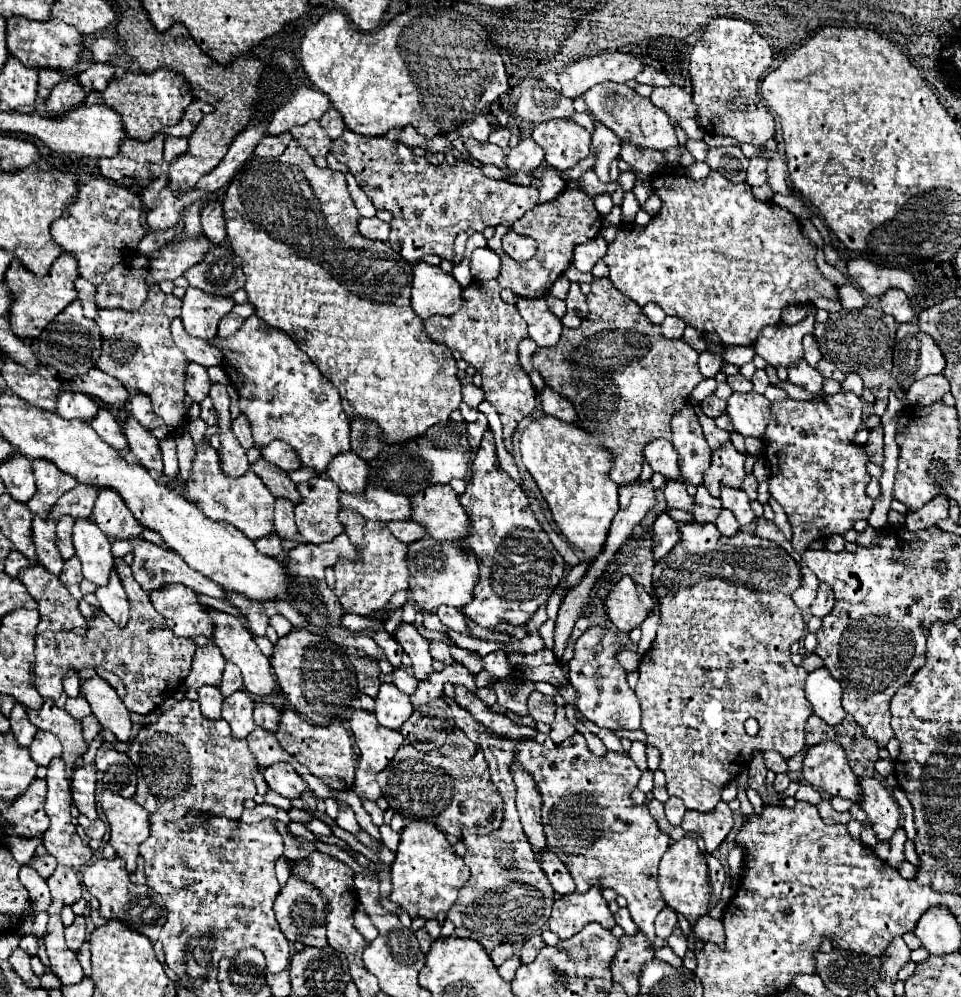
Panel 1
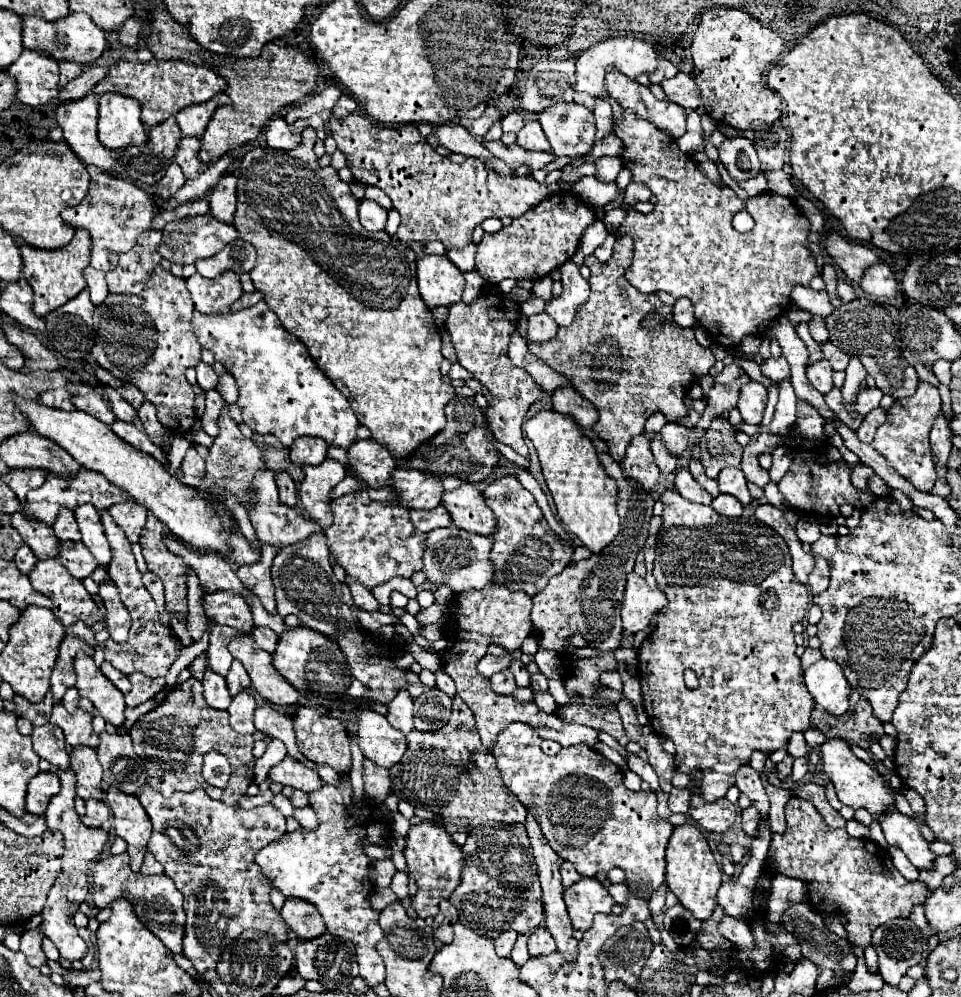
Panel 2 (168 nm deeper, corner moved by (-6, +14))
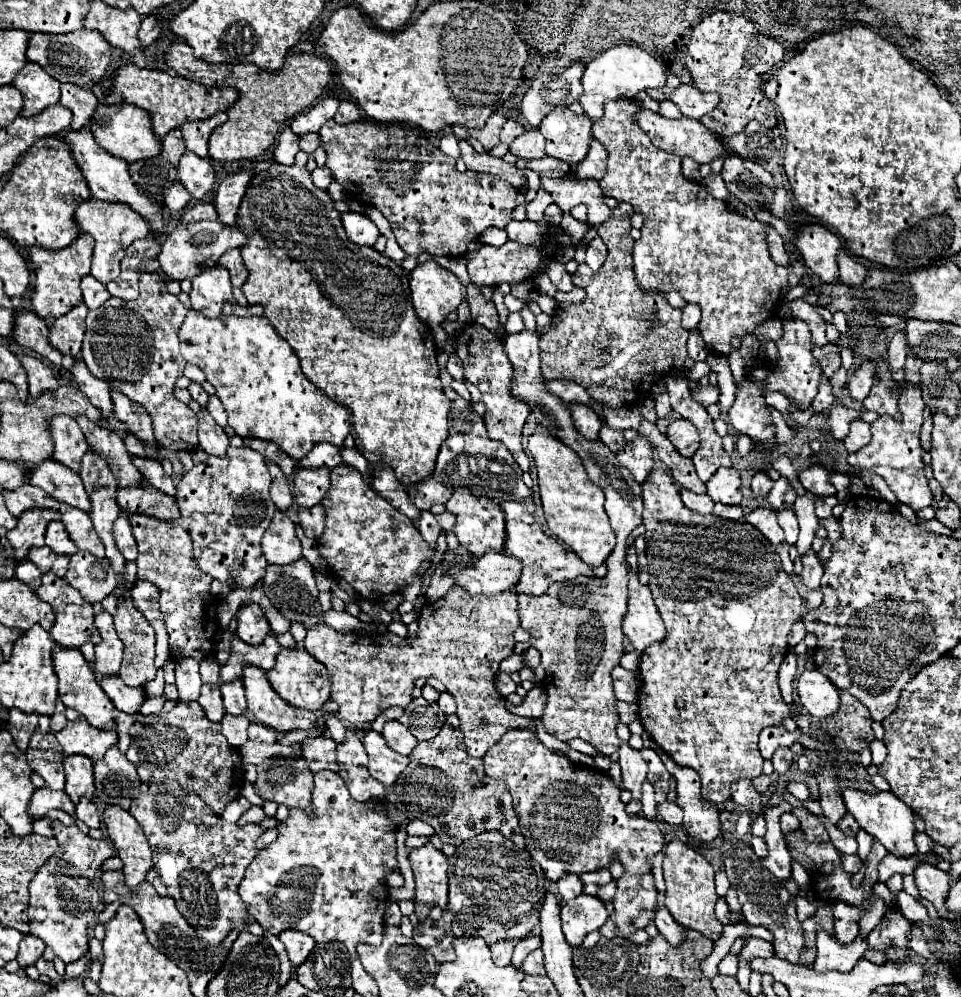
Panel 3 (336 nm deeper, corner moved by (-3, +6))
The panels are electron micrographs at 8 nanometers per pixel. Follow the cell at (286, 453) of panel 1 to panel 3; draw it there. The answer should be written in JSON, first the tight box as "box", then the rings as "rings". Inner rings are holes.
{"box":[299,444,341,468],"rings":[[[317,444],[311,448],[311,452],[299,460],[299,466],[301,468],[335,468],[341,464],[341,454],[339,454],[339,448],[333,446],[333,444]]]}

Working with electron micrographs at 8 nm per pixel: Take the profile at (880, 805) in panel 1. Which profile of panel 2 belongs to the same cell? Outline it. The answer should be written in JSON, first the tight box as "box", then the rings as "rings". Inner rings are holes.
{"box":[880,810,936,870],"rings":[[[892,810],[892,814],[880,818],[880,826],[888,846],[900,848],[918,870],[934,868],[936,854],[930,850],[928,842],[924,840],[920,824],[916,820],[900,814],[898,810]]]}

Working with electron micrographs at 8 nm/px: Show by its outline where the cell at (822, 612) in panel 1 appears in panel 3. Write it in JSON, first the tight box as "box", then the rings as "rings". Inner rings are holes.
{"box":[801,550,823,590],"rings":[[[807,550],[803,554],[803,572],[801,572],[801,580],[805,584],[807,590],[817,590],[819,582],[823,576],[823,566],[817,558],[817,554],[813,550]]]}

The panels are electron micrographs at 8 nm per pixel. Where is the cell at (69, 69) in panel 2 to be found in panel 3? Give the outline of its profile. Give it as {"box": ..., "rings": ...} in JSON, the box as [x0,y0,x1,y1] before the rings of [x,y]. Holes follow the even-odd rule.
{"box":[61,84,97,128],"rings":[[[61,84],[61,100],[63,106],[69,106],[69,110],[73,112],[73,128],[83,128],[85,124],[89,124],[95,106],[97,106],[97,98],[91,90],[81,88],[77,84]]]}

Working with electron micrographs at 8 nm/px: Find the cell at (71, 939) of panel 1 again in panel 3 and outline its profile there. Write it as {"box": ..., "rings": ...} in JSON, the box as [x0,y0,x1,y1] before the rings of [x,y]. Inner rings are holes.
{"box":[67,952,91,978],"rings":[[[87,952],[81,960],[77,960],[75,964],[69,964],[69,968],[67,968],[67,978],[75,978],[75,976],[81,976],[83,972],[85,972],[85,968],[87,968],[87,964],[91,962],[91,954]]]}

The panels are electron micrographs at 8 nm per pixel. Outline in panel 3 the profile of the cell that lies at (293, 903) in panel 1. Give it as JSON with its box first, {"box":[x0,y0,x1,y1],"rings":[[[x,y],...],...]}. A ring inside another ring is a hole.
{"box":[279,928,315,966],"rings":[[[291,928],[283,930],[279,934],[279,940],[285,944],[289,960],[293,962],[293,966],[299,966],[315,948],[315,940],[309,934],[299,932],[299,930],[291,930]]]}

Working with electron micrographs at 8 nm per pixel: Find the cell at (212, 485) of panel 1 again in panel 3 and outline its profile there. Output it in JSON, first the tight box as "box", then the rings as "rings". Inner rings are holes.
{"box":[261,510,301,564],"rings":[[[279,510],[269,524],[261,546],[269,564],[291,564],[301,558],[301,540],[297,538],[295,522]]]}

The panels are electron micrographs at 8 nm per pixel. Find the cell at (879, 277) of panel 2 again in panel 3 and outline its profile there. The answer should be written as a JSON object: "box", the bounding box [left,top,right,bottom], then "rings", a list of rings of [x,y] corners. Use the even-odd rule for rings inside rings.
{"box":[839,252,867,286],"rings":[[[845,252],[839,258],[839,270],[841,270],[841,282],[847,286],[861,286],[867,278],[867,268],[861,262],[847,256]]]}

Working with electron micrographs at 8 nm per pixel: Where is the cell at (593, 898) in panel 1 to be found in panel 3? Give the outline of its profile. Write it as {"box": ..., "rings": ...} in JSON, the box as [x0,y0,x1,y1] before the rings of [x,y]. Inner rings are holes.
{"box":[561,894,609,946],"rings":[[[579,894],[561,906],[563,934],[571,946],[579,946],[583,938],[589,932],[599,930],[607,918],[609,914],[605,910],[605,904],[591,894]]]}

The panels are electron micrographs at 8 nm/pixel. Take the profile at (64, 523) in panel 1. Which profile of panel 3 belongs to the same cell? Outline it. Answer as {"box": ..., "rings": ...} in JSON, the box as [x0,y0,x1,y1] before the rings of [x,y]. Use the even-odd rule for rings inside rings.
{"box":[45,520,77,556],"rings":[[[59,520],[49,522],[47,534],[45,534],[45,546],[49,546],[55,554],[65,554],[65,556],[71,556],[77,552],[77,546],[73,544],[65,526]]]}

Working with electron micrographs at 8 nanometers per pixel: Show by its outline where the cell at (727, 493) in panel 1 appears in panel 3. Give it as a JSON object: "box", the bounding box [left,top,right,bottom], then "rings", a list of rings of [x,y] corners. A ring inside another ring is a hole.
{"box":[707,468,741,504],"rings":[[[735,468],[717,470],[713,478],[707,482],[707,494],[713,502],[721,504],[741,504],[741,478]]]}

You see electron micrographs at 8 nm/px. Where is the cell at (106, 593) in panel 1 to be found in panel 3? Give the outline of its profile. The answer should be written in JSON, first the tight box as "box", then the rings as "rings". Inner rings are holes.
{"box":[95,610,123,676],"rings":[[[105,610],[95,614],[95,626],[101,634],[101,642],[95,646],[95,672],[101,676],[117,674],[123,660],[123,642],[115,632],[113,616]]]}

